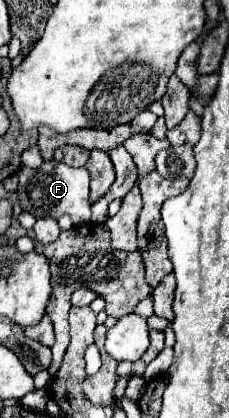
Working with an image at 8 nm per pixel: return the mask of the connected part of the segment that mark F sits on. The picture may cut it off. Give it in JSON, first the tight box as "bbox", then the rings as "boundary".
{"bbox":[18,161,90,225],"boundary":[[[44,161],[42,167],[38,169],[38,173],[30,167],[20,167],[18,169],[18,199],[20,199],[20,207],[22,211],[32,213],[34,217],[52,217],[58,219],[60,215],[70,215],[74,225],[82,225],[82,223],[90,223],[90,175],[86,173],[86,169],[74,169],[68,167],[64,163],[58,161]]]}

